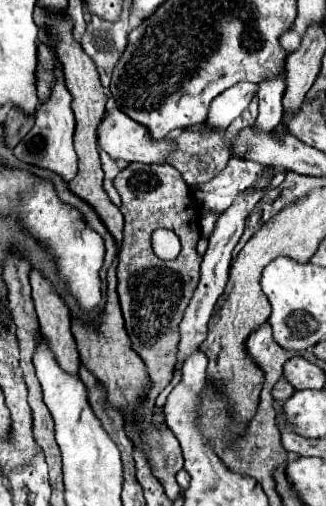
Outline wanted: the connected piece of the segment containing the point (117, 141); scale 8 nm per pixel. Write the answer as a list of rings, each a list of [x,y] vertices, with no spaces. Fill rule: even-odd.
[[[118,109],[106,113],[102,119],[98,143],[112,159],[124,159],[128,163],[166,163],[166,157],[176,149],[174,139],[154,139],[144,125]]]

